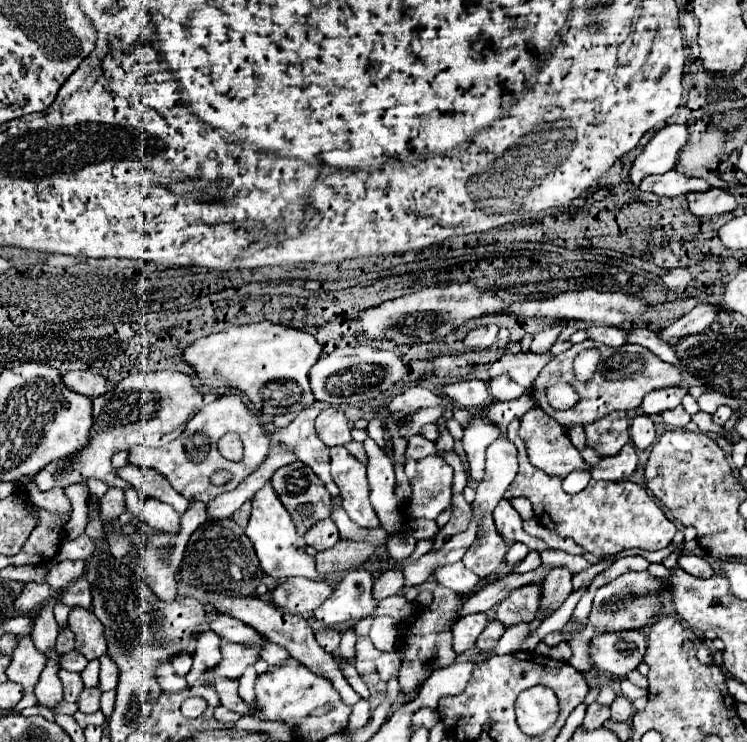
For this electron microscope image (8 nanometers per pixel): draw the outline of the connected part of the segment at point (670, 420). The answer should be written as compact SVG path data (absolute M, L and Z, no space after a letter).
M676 406L676 410L666 410L662 414L662 420L670 426L676 426L676 428L684 428L688 422L690 422L690 414L682 408L682 406Z

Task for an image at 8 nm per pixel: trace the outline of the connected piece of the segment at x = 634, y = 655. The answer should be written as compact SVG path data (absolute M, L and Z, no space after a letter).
M642 630L606 632L592 640L590 656L598 670L612 672L618 678L626 678L644 660L648 640Z

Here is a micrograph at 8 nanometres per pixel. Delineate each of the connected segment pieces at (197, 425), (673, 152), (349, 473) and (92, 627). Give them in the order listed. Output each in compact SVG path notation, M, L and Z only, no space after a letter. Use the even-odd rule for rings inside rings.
M222 394L218 396L214 402L206 404L182 430L182 434L172 440L170 444L162 446L162 448L148 448L148 446L136 446L130 450L128 462L136 464L140 468L152 468L158 470L162 476L168 478L168 482L172 484L172 488L176 492L180 492L184 498L188 500L200 500L204 504L208 504L212 498L216 498L222 492L234 490L248 474L252 474L262 460L266 458L270 450L270 436L266 434L264 424L260 422L260 414L252 412L238 394ZM228 432L236 432L240 436L240 440L244 442L244 460L240 462L230 462L226 460L220 450L218 450L218 440L228 434ZM226 470L232 474L230 482L226 486L214 486L210 482L210 476L214 472Z
M668 124L660 128L650 142L644 146L642 154L634 160L630 168L630 180L638 186L648 174L664 174L672 170L678 162L680 150L688 144L686 124Z
M342 446L330 448L332 480L340 488L342 506L352 522L362 528L382 528L370 500L366 482L366 464L348 454Z
M74 606L68 616L68 628L76 634L76 650L88 660L100 658L106 652L104 626L92 610Z

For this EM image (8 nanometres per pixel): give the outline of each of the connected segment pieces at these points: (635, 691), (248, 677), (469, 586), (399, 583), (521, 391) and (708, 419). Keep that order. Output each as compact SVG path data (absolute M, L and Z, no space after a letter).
M622 680L620 688L622 688L622 694L624 694L628 700L636 700L636 698L640 698L640 696L646 696L646 694L648 694L646 690L642 690L642 688L634 686L630 680Z
M248 666L244 676L240 676L240 696L246 704L252 704L256 700L256 694L254 694L254 680L256 680L256 670L254 666Z
M462 562L436 568L434 576L436 576L436 582L440 582L442 586L454 590L460 596L472 594L474 588L480 584L480 578L474 572L470 572L468 568L464 568Z
M386 570L374 582L374 596L376 598L386 598L386 596L398 594L402 590L404 590L404 578L402 578L400 570Z
M498 376L498 378L492 378L488 382L490 386L490 394L494 400L500 400L500 402L510 402L510 400L518 400L520 396L526 394L526 388L512 382L510 378L506 376Z
M706 412L694 414L694 416L692 416L692 422L696 422L698 428L700 428L702 432L714 432L714 434L718 434L718 432L721 431L721 427L714 424L714 422L712 422L712 416L706 414Z

